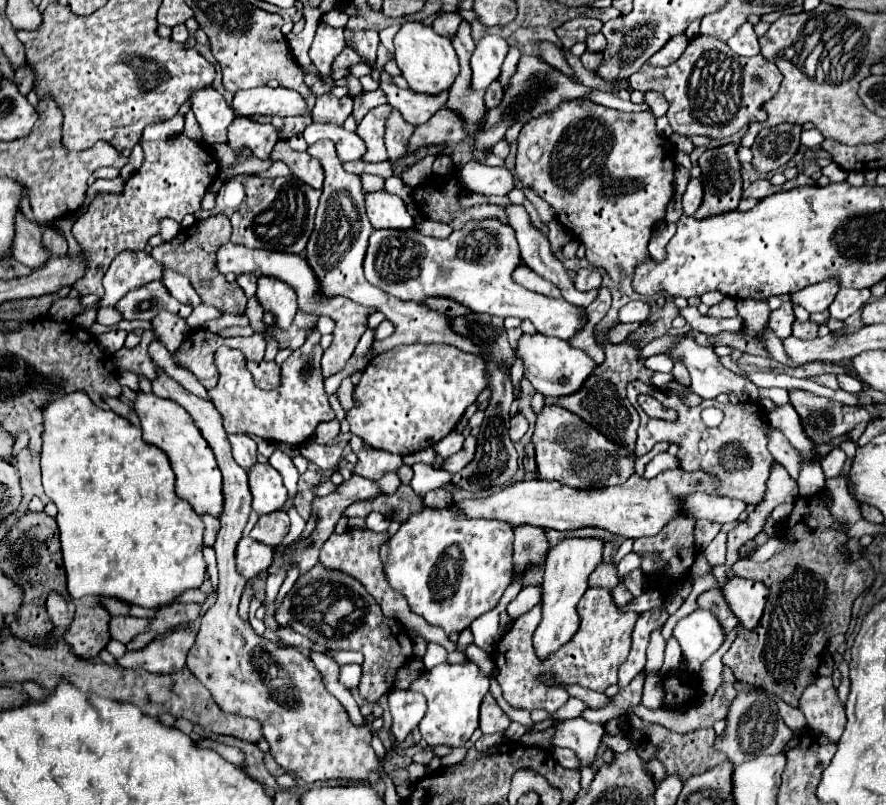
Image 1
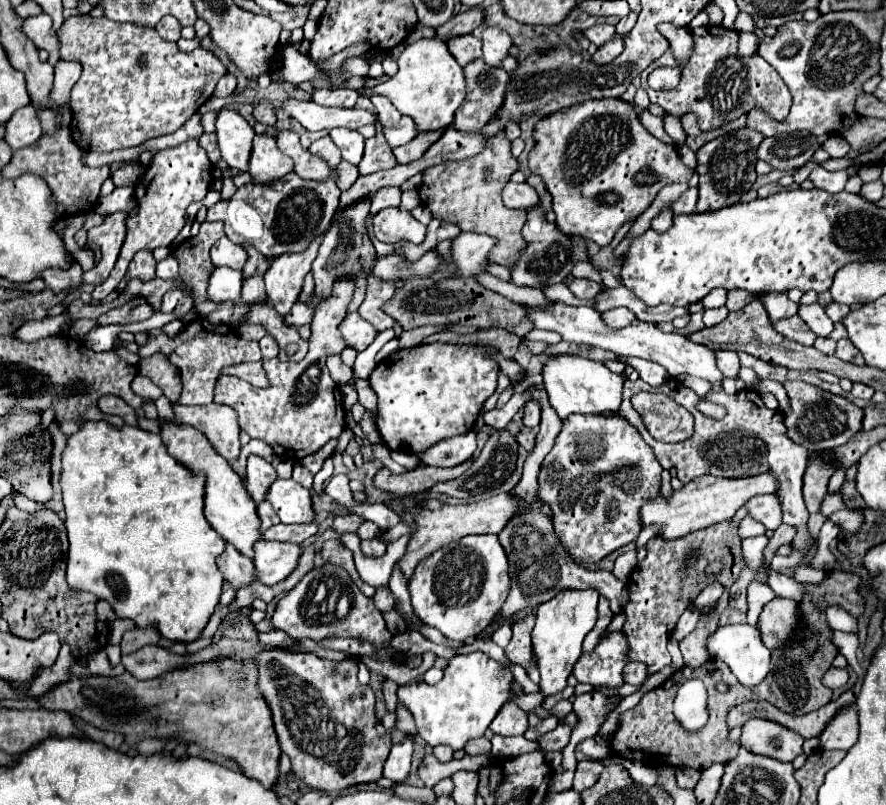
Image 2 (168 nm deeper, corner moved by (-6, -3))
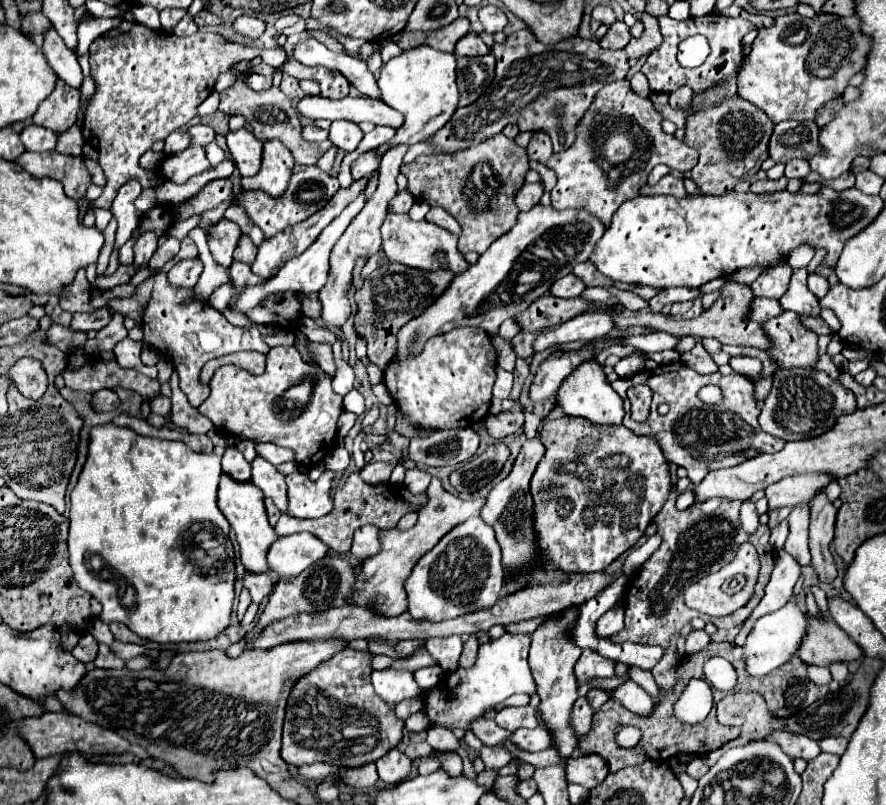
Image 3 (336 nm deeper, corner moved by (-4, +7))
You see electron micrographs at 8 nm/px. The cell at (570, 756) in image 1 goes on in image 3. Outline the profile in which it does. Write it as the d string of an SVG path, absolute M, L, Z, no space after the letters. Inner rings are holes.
M585 755L579 759L567 761L569 783L577 783L577 785L583 785L587 789L593 789L599 783L603 783L605 775L609 775L609 769L607 769L605 761L599 759L597 755Z

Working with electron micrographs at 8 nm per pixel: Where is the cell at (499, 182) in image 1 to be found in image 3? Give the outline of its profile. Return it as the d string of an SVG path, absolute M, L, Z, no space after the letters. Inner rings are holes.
M525 183L515 195L515 203L521 211L529 211L539 203L541 195L543 195L543 185L541 183Z

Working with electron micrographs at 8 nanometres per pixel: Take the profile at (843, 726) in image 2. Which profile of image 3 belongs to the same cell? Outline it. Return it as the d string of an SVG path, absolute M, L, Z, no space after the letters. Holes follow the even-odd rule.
M829 737L829 739L821 739L819 745L821 745L821 751L825 753L835 753L835 755L843 755L845 749L847 749L847 743L845 739L841 737Z

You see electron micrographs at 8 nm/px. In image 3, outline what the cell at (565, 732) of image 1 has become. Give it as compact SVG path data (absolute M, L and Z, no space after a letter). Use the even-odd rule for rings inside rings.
M535 727L535 729L517 729L511 733L509 741L513 745L517 745L519 749L523 751L529 751L529 753L537 753L537 751L543 751L551 745L551 735L547 729L541 729L541 727Z

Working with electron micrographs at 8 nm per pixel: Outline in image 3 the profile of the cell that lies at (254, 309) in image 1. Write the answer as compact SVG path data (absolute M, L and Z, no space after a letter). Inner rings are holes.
M241 235L239 243L237 243L237 249L235 249L235 255L233 255L235 261L243 261L243 263L251 265L255 255L257 255L257 247L251 243L251 239L247 235Z

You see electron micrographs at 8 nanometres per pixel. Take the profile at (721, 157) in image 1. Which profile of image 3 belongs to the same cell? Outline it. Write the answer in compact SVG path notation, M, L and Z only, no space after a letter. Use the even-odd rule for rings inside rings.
M739 95L725 97L719 105L689 115L683 143L699 153L699 161L691 169L691 179L701 187L703 195L725 195L733 191L739 181L751 179L769 157L767 145L773 127L775 123L765 115L765 111L753 107L753 103L741 99Z

